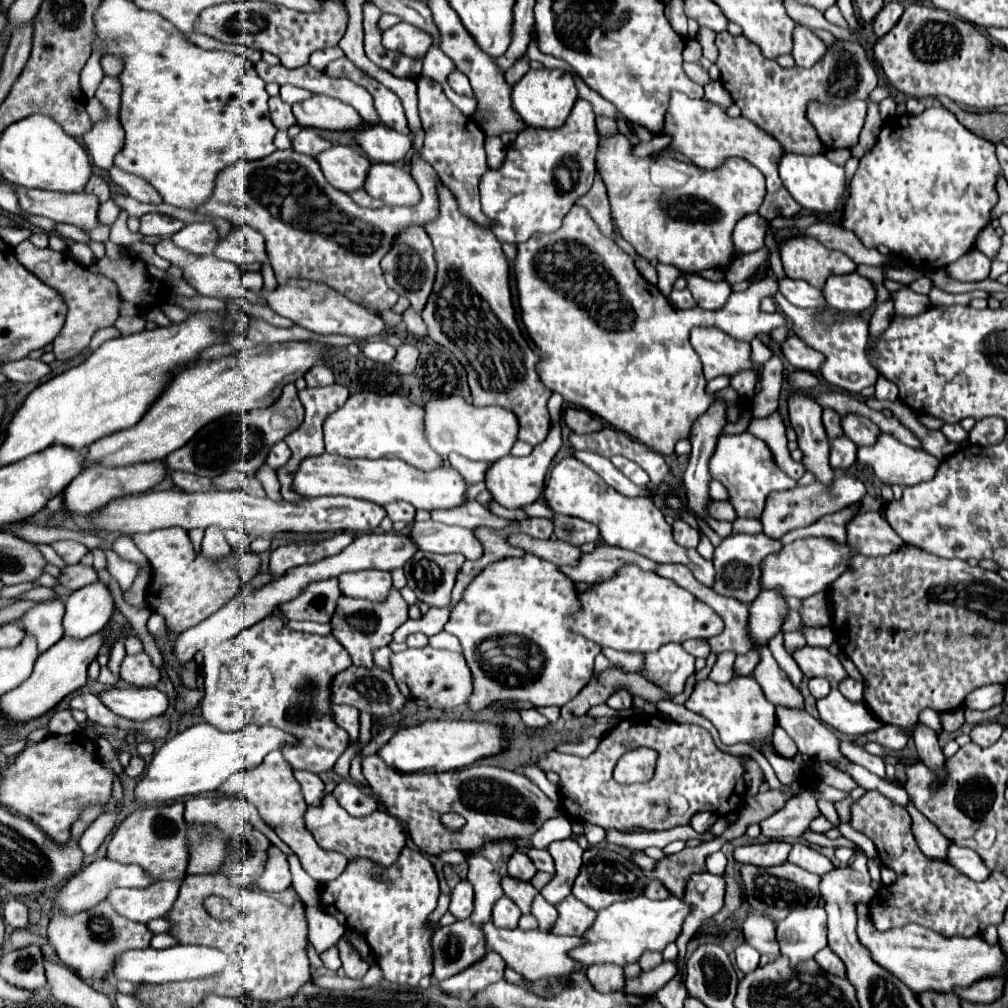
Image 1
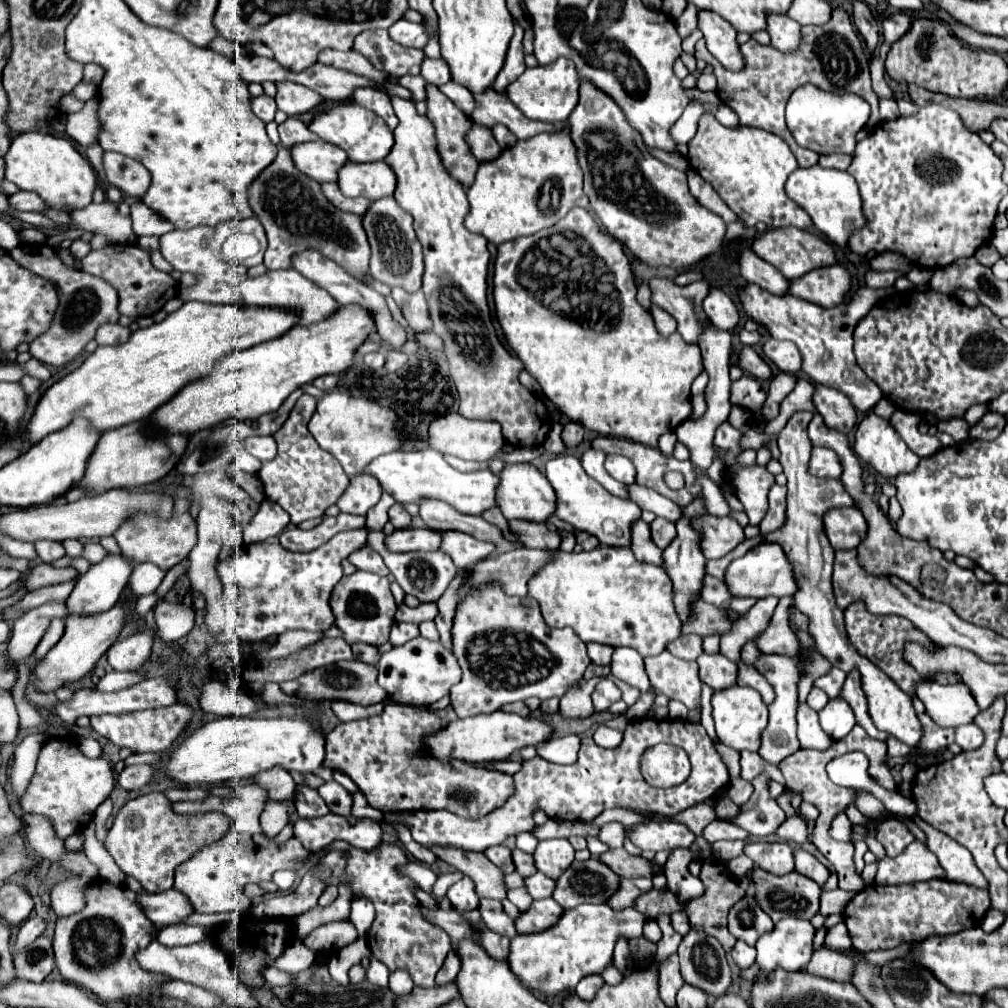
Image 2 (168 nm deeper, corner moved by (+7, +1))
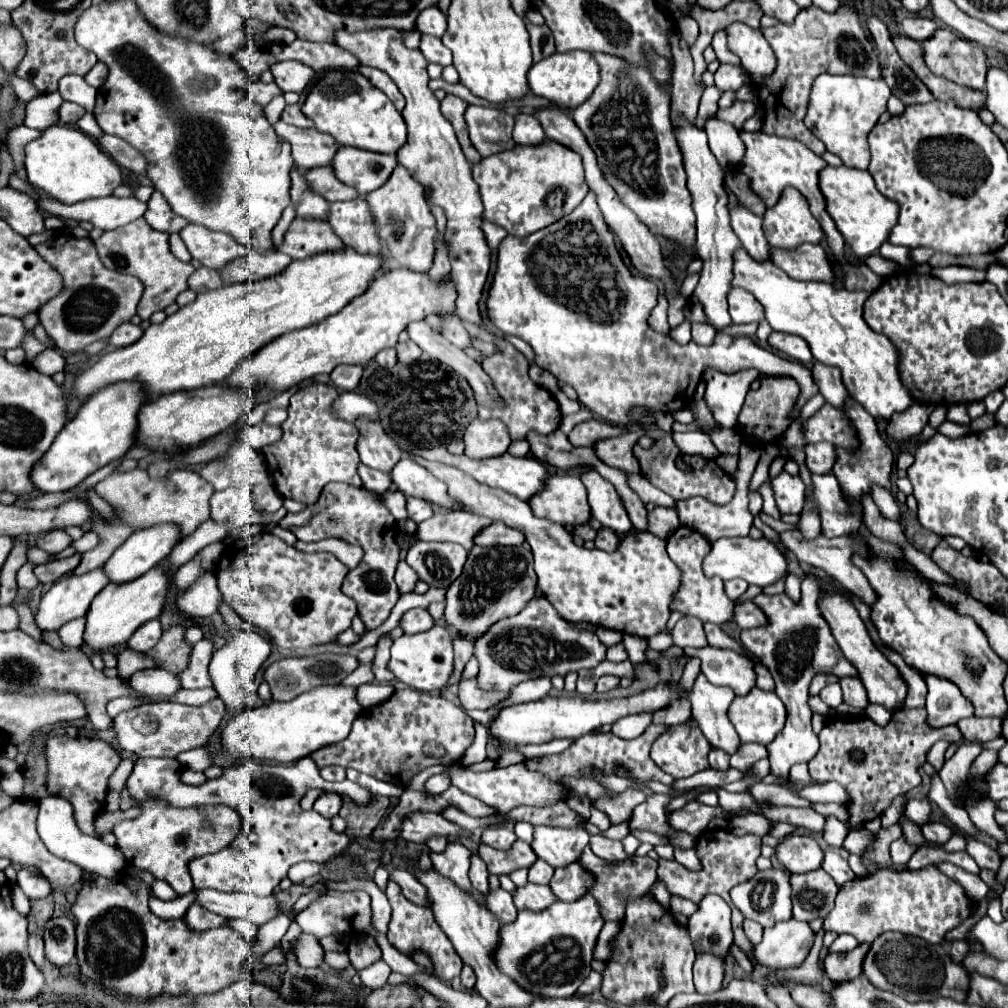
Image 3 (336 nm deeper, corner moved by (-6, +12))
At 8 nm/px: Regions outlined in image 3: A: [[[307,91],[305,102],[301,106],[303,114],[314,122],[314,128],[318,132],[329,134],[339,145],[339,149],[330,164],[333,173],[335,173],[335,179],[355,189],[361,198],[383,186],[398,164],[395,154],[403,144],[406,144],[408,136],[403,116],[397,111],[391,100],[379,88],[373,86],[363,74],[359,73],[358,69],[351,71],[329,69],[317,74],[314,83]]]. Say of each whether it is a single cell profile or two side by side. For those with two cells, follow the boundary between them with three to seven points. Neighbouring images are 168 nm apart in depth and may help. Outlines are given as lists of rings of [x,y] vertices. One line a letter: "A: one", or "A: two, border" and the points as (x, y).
A: two, border (339, 145), (350, 145), (380, 153), (392, 153), (394, 155)

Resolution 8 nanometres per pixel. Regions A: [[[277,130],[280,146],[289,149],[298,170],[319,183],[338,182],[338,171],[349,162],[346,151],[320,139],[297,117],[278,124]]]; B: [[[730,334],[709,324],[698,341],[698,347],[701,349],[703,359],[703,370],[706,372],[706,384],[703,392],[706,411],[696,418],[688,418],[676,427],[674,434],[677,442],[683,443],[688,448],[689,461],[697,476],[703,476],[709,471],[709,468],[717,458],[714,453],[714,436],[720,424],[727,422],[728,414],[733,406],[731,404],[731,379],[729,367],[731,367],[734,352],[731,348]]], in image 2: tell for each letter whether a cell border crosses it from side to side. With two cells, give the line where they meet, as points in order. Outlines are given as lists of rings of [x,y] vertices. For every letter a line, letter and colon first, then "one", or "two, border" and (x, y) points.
A: two, border (318, 139), (296, 143), (289, 150)
B: one

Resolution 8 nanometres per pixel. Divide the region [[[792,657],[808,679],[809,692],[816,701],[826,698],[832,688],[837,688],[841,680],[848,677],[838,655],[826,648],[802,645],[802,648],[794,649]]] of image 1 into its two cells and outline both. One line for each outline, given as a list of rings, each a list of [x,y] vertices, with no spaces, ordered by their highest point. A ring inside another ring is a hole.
[[[802,645],[802,648],[794,649],[792,657],[805,679],[825,677],[833,688],[837,688],[841,680],[848,677],[838,655],[826,648]]]
[[[815,677],[813,679],[808,679],[809,692],[812,694],[816,701],[826,698],[831,689],[830,682],[825,679],[825,677]]]

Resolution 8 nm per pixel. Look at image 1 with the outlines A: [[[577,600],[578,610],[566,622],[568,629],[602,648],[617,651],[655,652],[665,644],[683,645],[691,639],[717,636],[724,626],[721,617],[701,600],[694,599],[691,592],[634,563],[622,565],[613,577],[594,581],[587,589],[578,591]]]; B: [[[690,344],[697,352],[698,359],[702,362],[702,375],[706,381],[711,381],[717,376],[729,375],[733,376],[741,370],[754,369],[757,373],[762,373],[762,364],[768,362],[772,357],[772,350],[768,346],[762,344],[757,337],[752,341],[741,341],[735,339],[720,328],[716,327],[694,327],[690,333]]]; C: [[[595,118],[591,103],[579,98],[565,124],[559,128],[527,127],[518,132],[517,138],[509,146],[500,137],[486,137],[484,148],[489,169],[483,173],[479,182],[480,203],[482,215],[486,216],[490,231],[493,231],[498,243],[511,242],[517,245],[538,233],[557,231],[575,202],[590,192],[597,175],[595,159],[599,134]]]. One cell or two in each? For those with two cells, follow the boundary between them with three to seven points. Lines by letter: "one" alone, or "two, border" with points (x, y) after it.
A: one
B: two, border (750, 341), (749, 356), (761, 365)
C: two, border (508, 146), (505, 157), (500, 165), (489, 169)

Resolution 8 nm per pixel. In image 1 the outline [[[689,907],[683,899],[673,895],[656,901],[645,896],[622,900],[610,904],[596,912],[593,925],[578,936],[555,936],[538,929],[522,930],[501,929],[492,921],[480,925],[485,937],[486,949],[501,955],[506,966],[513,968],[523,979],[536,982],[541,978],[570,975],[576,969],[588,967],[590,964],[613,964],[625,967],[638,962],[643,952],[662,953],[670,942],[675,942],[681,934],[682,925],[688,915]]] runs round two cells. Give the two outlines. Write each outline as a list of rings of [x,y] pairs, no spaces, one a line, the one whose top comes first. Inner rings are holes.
[[[673,895],[656,901],[645,896],[622,900],[610,904],[596,912],[593,925],[582,933],[582,942],[569,949],[569,959],[579,963],[583,968],[590,964],[613,964],[625,967],[627,964],[638,962],[643,952],[662,953],[670,942],[675,942],[681,934],[682,925],[688,915],[689,907],[683,899]]]
[[[486,921],[486,924],[480,925],[482,936],[485,937],[486,949],[501,955],[506,966],[513,968],[523,979],[530,982],[536,982],[541,978],[560,977],[570,975],[576,969],[582,969],[582,965],[574,963],[569,959],[567,953],[579,942],[582,942],[578,936],[555,936],[548,932],[538,929],[522,930],[519,927],[514,929],[501,929],[493,925],[492,921]]]

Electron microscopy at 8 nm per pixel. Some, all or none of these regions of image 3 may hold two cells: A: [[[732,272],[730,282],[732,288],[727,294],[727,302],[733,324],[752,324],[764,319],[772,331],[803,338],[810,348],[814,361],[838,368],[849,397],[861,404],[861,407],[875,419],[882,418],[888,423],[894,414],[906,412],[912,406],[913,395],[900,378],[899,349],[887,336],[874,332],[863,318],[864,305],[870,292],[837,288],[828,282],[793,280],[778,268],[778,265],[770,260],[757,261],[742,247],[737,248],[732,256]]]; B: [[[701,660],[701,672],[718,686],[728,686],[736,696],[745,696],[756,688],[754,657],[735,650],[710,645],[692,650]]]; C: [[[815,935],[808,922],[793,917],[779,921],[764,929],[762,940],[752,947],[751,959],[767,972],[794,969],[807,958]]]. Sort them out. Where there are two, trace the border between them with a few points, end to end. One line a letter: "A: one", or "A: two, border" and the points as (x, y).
A: two, border (732, 288), (741, 287), (748, 291), (763, 308), (764, 318)
B: one
C: one

